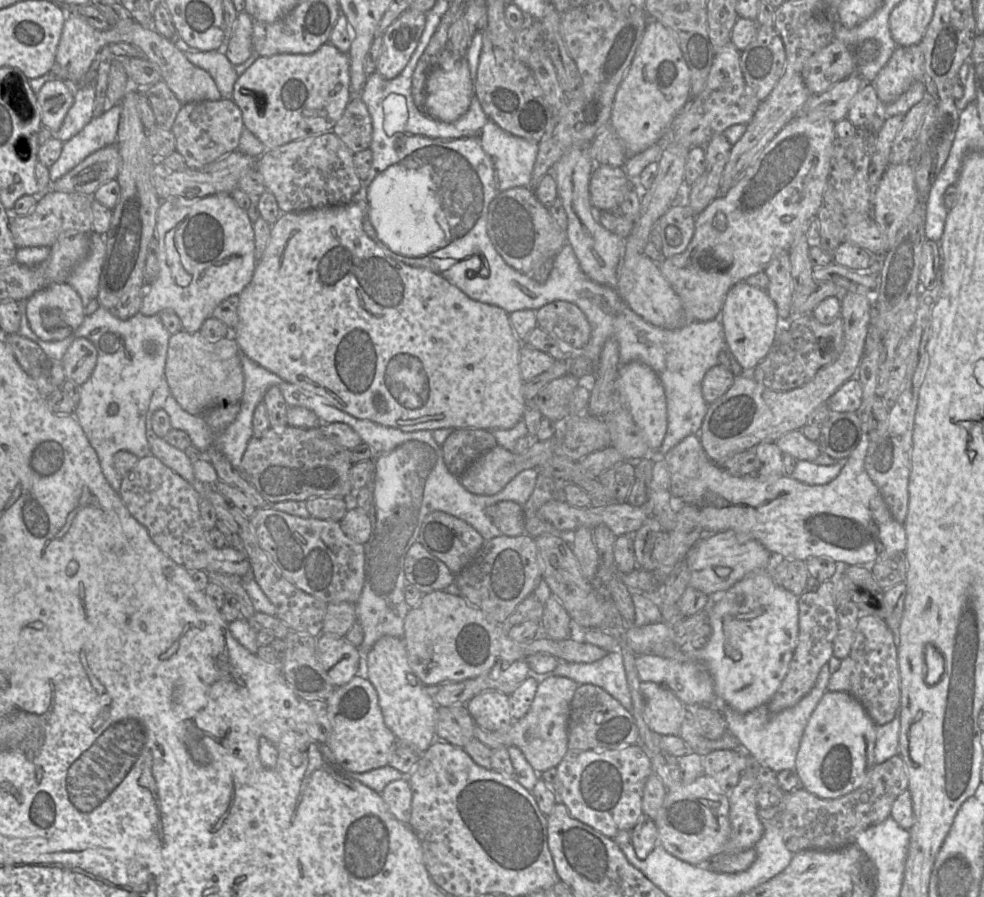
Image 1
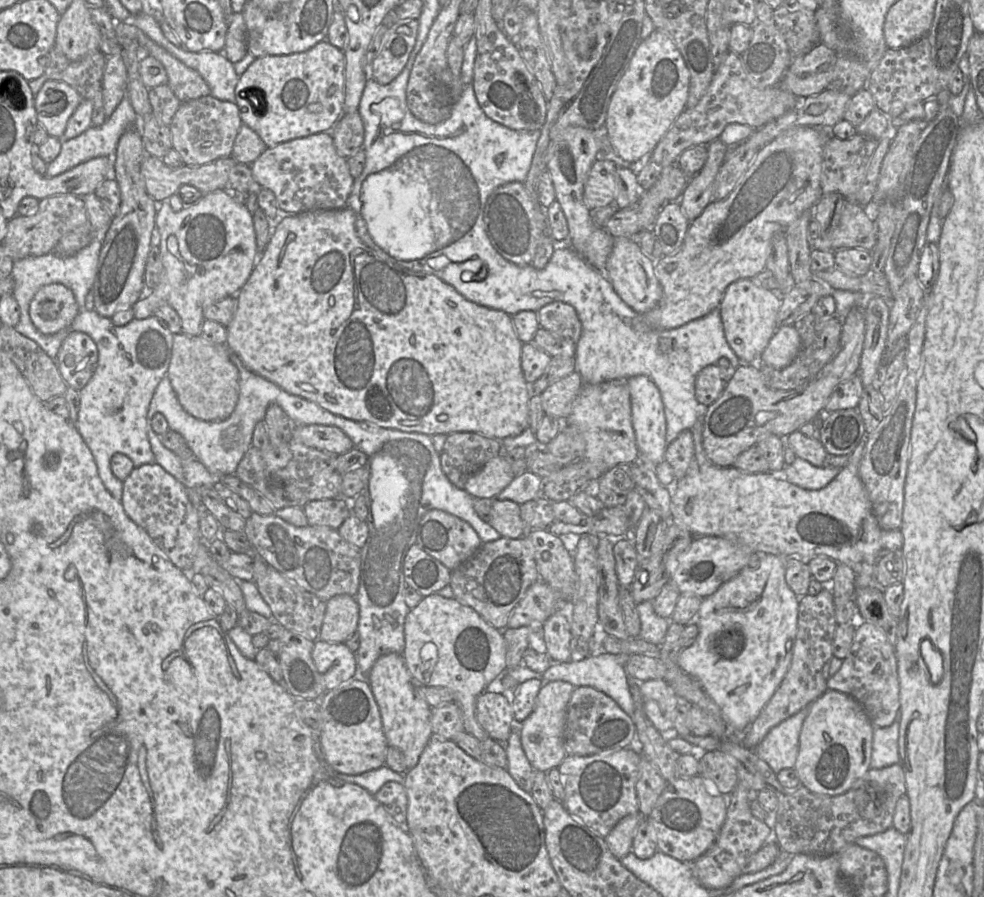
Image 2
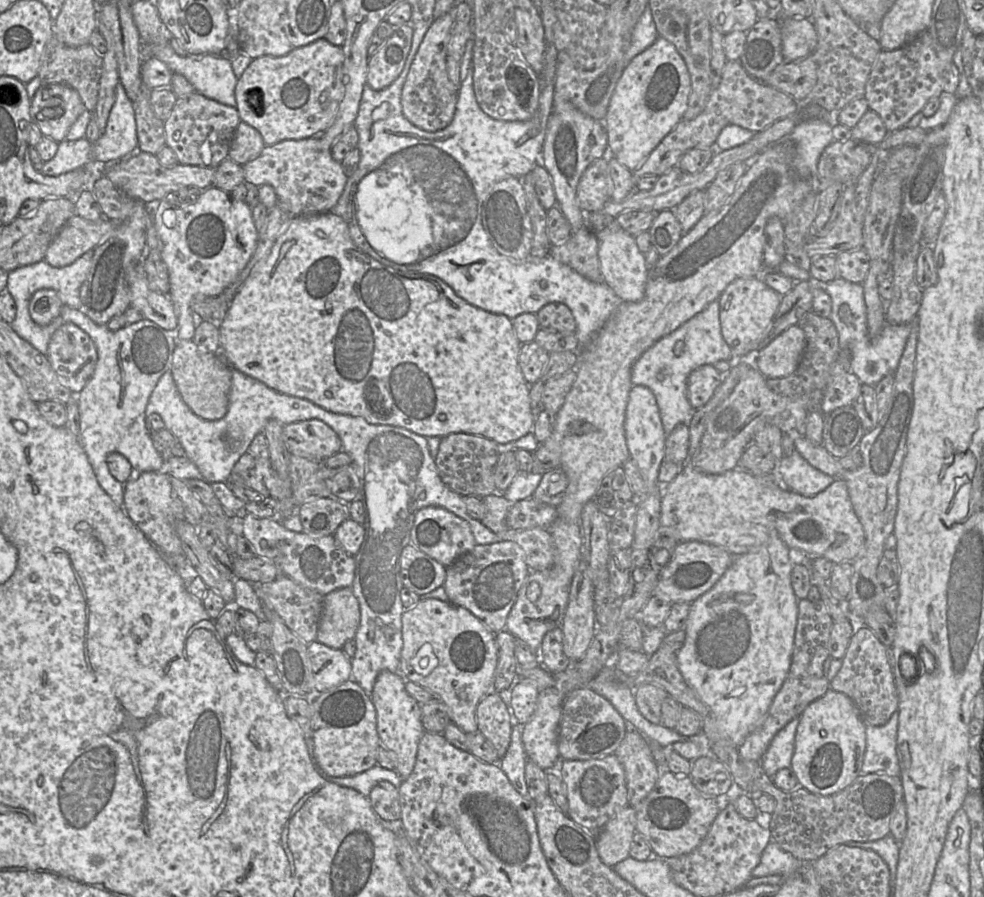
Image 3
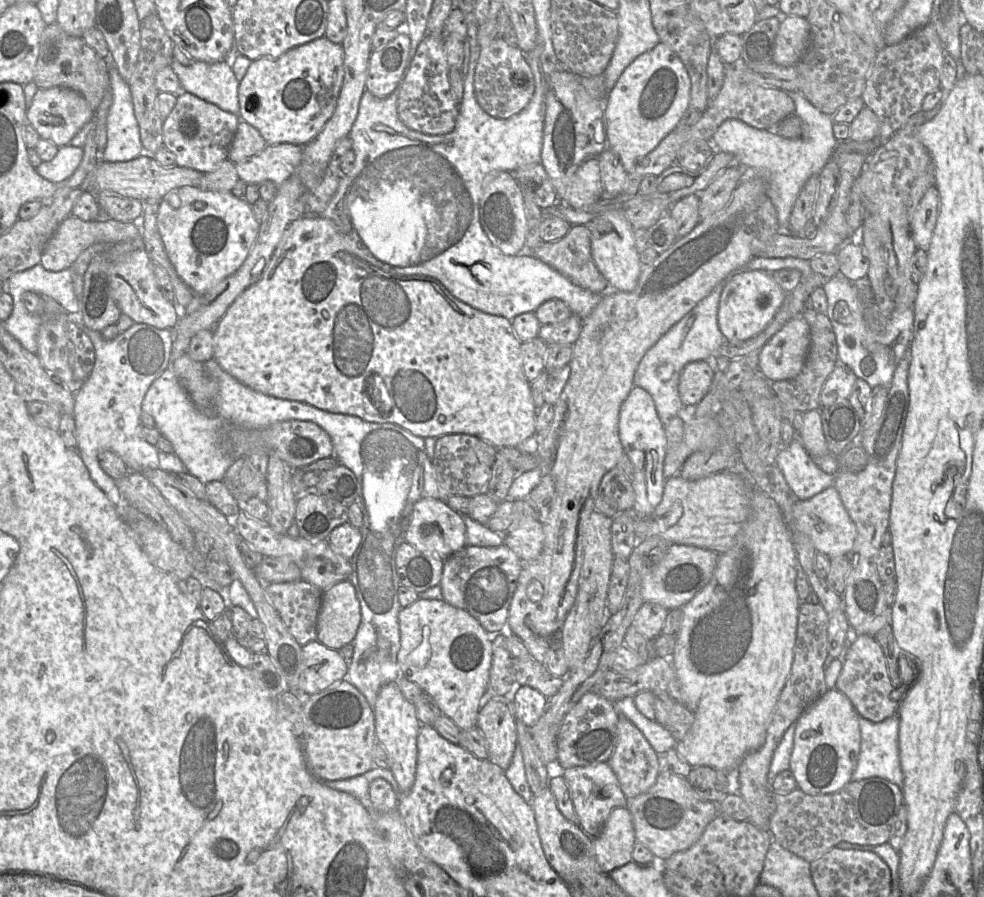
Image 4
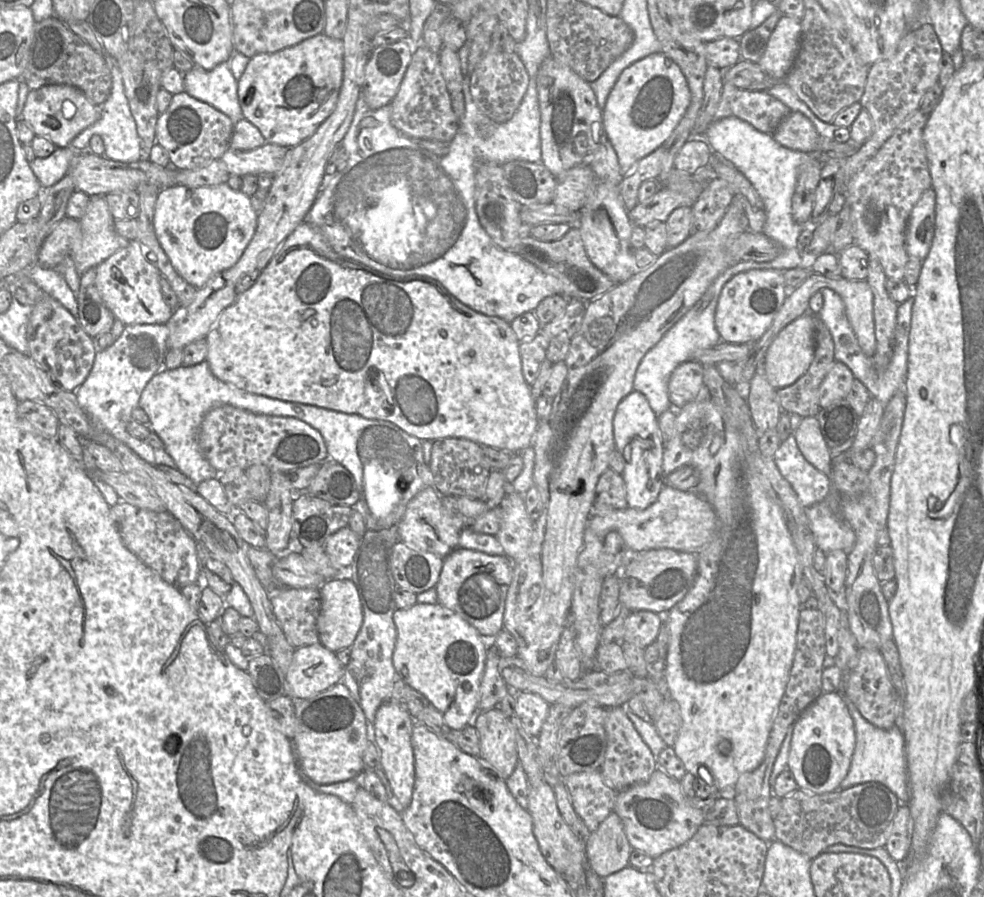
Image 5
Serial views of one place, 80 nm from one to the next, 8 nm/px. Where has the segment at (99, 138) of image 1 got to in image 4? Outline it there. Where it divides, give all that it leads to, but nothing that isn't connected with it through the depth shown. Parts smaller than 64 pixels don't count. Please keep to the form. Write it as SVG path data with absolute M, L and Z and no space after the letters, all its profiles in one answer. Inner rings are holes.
M108 58L110 89L113 102L109 109L107 143L101 159L108 162L129 161L144 152L140 128L134 113L133 98L129 85L121 77L117 67ZM72 145L62 146L50 161L43 161L35 168L44 179L60 184L69 178L77 169L83 158L83 148Z

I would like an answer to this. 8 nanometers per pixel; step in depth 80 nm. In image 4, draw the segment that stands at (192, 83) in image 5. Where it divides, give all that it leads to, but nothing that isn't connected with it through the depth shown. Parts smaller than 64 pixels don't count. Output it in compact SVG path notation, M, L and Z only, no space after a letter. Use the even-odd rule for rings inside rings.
M173 59L170 66L180 80L182 91L239 116L239 81L229 59L214 63L194 60L189 65Z

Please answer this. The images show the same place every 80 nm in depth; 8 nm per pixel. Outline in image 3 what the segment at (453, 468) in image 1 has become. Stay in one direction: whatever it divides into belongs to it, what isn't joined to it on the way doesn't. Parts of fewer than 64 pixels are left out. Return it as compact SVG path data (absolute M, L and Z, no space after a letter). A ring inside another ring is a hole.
M453 433L441 438L435 465L442 482L461 496L474 494L475 484L484 470L493 470L502 448L494 441L467 433Z

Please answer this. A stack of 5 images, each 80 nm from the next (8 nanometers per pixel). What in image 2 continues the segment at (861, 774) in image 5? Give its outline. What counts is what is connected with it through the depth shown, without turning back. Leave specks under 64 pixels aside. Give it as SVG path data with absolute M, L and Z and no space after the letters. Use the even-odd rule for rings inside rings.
M899 709L889 727L874 727L870 768L881 769L900 763L898 746L900 717Z

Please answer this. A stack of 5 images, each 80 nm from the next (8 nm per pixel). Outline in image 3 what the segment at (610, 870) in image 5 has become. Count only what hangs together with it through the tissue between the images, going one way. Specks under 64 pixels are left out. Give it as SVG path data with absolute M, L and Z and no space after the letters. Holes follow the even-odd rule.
M632 806L624 807L607 822L596 838L601 861L612 868L628 858L635 832L636 811Z

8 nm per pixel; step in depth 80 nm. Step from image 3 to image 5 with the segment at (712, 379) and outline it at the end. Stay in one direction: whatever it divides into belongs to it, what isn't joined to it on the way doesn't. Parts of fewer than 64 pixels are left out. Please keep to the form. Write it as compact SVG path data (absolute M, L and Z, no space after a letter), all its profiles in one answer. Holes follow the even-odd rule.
M696 360L681 363L671 374L668 392L672 407L681 409L696 400L705 387L703 382L705 366Z

